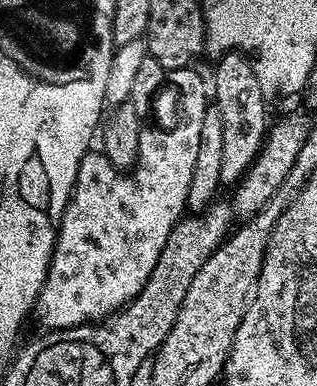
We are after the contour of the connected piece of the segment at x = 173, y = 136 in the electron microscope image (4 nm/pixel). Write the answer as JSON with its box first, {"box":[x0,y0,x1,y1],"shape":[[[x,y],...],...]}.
{"box":[33,66,209,329],"shape":[[[195,66],[170,69],[170,83],[172,80],[179,91],[179,121],[167,129],[142,128],[139,153],[129,174],[115,168],[99,150],[88,151],[79,163],[75,185],[59,219],[51,265],[35,299],[33,312],[39,315],[44,329],[72,328],[115,315],[143,289],[149,274],[153,274],[153,266],[157,266],[157,258],[161,258],[161,250],[165,250],[169,234],[185,215],[189,181],[193,178],[193,165],[197,162],[197,146],[201,139],[201,121],[209,107],[209,84],[203,81],[197,69]]]}

